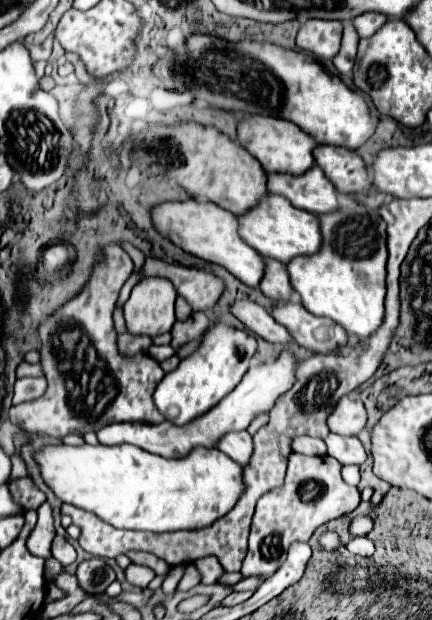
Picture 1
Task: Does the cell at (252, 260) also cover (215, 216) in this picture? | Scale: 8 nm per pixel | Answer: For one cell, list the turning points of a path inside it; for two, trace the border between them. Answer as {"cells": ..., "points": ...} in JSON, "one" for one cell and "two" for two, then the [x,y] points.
{"cells":"one","points":[[232,257]]}

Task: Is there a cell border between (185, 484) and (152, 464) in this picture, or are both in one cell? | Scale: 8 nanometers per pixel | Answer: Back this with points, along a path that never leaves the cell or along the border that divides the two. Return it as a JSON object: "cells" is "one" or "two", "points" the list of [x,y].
{"cells":"one","points":[[167,478]]}

